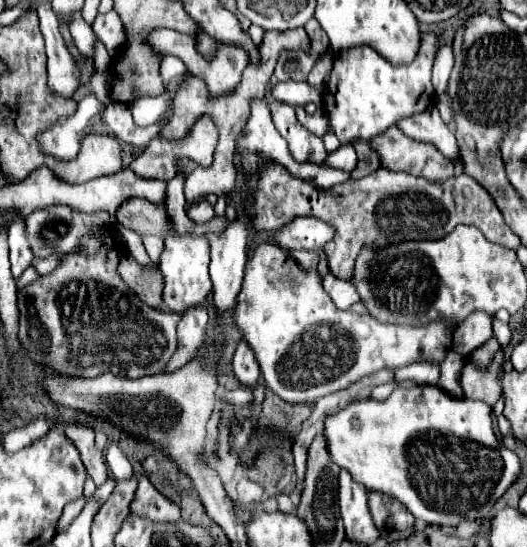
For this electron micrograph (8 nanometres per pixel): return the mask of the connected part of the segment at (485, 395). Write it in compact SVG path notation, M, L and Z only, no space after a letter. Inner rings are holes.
M497 353L489 371L479 371L473 367L471 361L467 361L461 369L463 395L469 399L475 399L475 401L489 403L493 407L495 401L501 397L501 383L497 379L501 361L503 361L503 353Z

